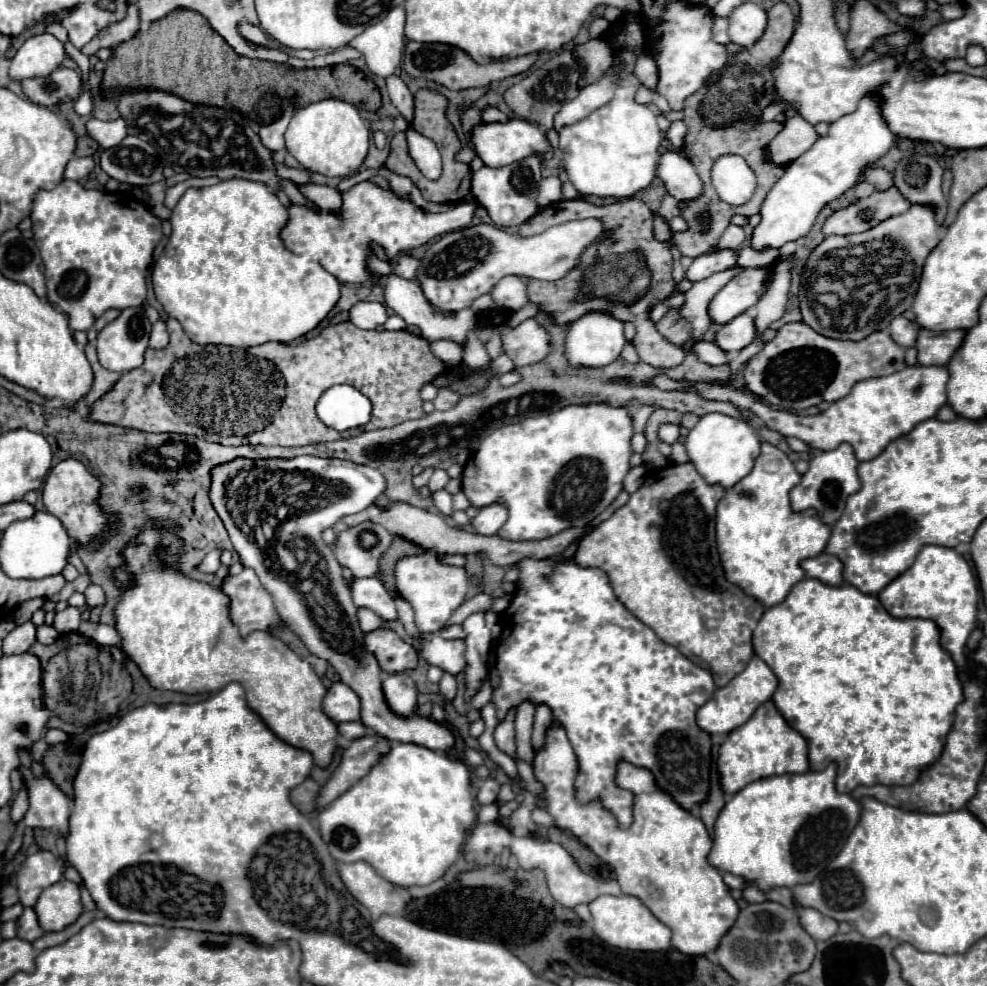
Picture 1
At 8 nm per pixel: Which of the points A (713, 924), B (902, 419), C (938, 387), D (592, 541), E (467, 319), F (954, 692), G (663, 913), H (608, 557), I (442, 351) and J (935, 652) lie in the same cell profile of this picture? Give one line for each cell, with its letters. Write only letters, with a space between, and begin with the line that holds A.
A G
B C
D H
E
F J
I

